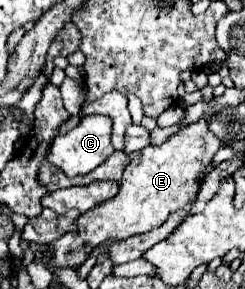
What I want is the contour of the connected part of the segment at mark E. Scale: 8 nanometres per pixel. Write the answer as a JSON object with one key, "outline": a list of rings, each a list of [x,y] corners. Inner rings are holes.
{"outline":[[[207,118],[183,128],[161,146],[143,148],[139,158],[129,162],[123,170],[117,196],[81,214],[77,218],[77,232],[67,232],[59,240],[43,246],[35,254],[35,262],[45,256],[45,250],[51,250],[53,256],[47,262],[47,268],[79,268],[103,242],[119,242],[127,240],[129,236],[159,228],[171,212],[195,200],[199,192],[199,172],[211,164],[211,158],[219,148],[221,142],[207,130]]]}

